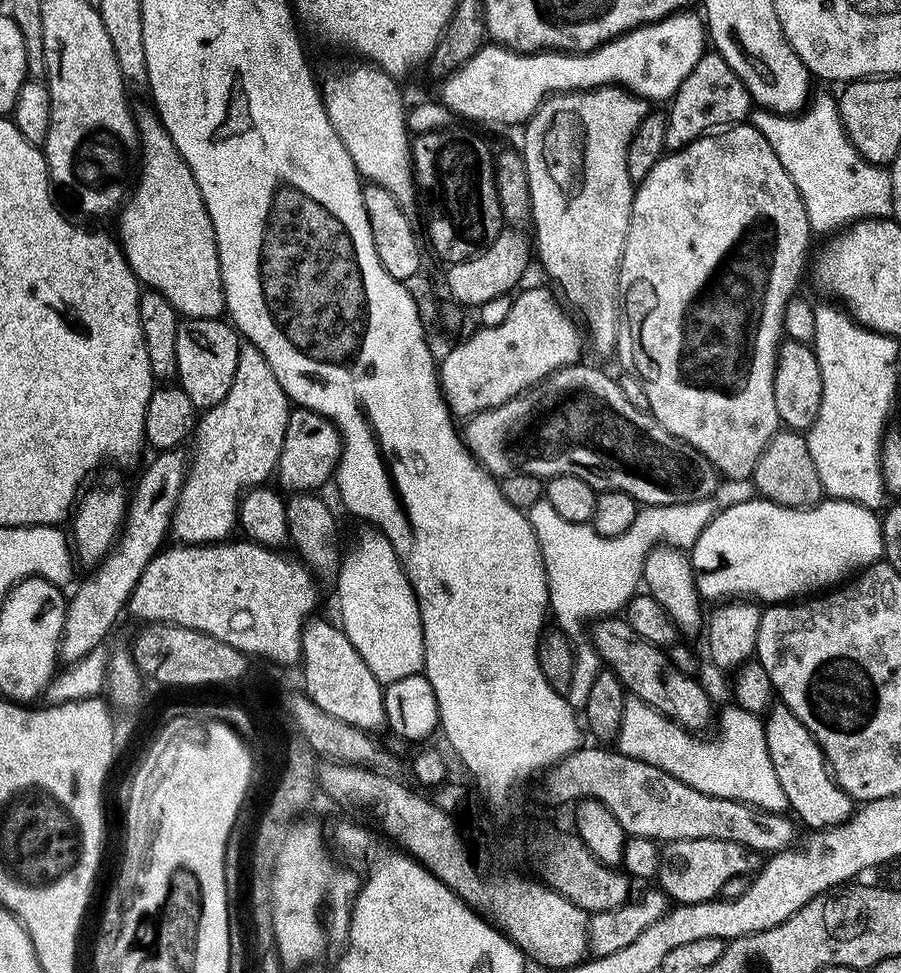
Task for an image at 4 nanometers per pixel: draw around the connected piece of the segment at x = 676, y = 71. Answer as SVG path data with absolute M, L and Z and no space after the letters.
M681 10L672 13L671 16L663 16L661 20L656 20L652 24L641 24L638 28L631 28L622 36L616 36L612 40L606 41L605 44L600 44L597 48L591 48L588 52L566 52L563 50L541 50L539 52L518 52L514 48L505 48L495 42L485 43L484 47L479 48L474 54L474 58L470 58L464 65L461 66L451 76L443 81L444 84L440 88L439 99L445 104L449 110L457 117L465 116L468 120L485 120L488 124L517 124L523 125L535 112L540 109L540 105L553 94L562 92L578 92L586 88L602 88L605 86L619 86L628 89L634 95L640 97L645 102L651 100L664 100L663 102L671 101L676 95L678 86L682 86L682 82L686 82L686 74L690 74L690 70L694 70L694 66L698 66L698 62L704 57L706 51L706 27L705 21L692 13L692 10Z

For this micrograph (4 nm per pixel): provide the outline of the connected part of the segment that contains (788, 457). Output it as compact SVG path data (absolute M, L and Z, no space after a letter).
M778 430L772 435L772 440L762 450L762 454L756 463L750 477L751 483L756 483L756 488L765 500L772 500L775 504L781 504L787 508L806 508L813 504L819 504L825 495L826 489L820 480L820 472L816 469L816 460L812 457L812 451L808 449L808 440L796 430Z

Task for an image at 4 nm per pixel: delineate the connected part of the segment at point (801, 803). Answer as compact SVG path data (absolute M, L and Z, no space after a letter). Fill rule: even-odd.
M776 702L769 707L763 717L766 748L778 776L778 783L788 799L788 807L796 811L795 819L801 825L809 824L809 829L823 830L843 824L854 811L854 801L843 792L828 766L820 744L806 730L806 726L787 706Z

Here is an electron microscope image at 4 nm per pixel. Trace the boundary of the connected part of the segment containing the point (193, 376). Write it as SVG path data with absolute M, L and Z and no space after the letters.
M181 319L178 326L178 350L176 351L176 380L178 386L194 402L198 410L218 406L234 382L234 370L238 370L238 354L241 337L227 319Z

